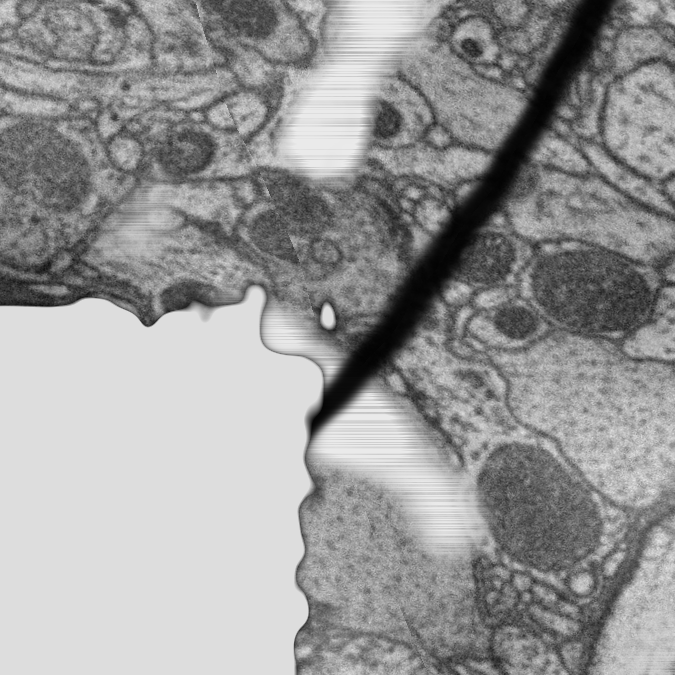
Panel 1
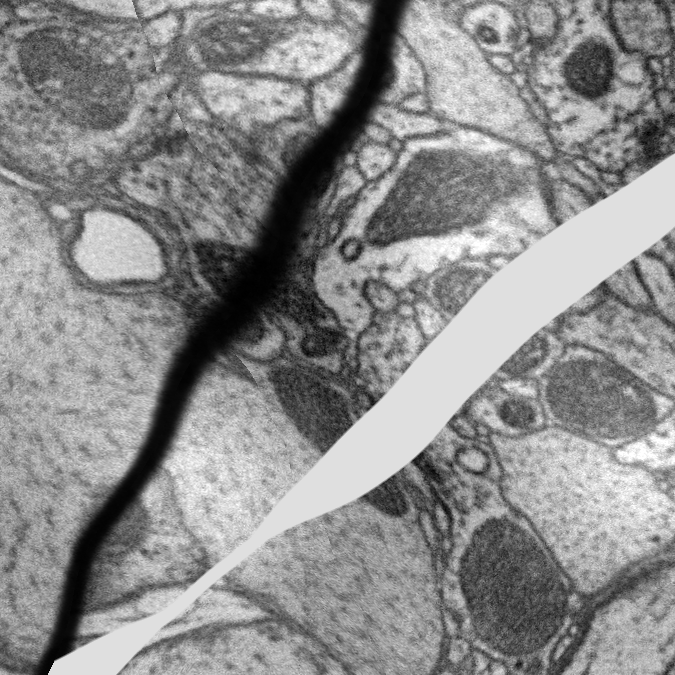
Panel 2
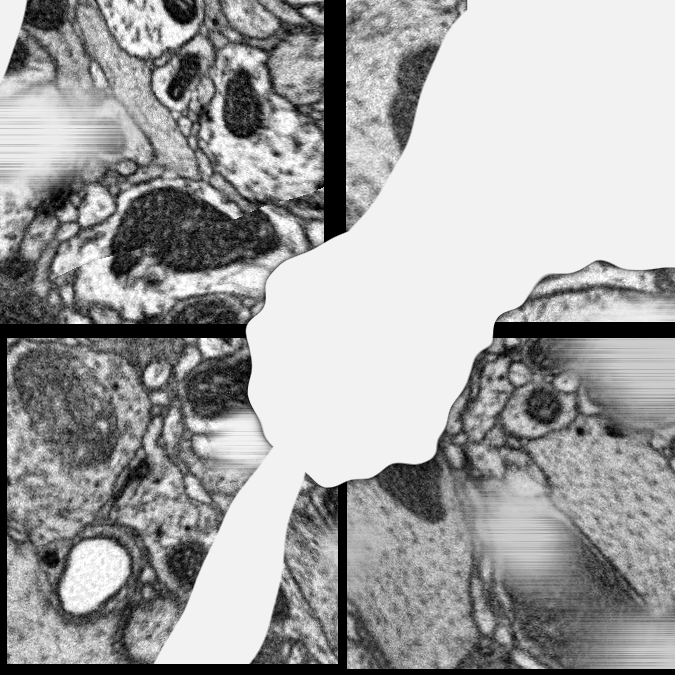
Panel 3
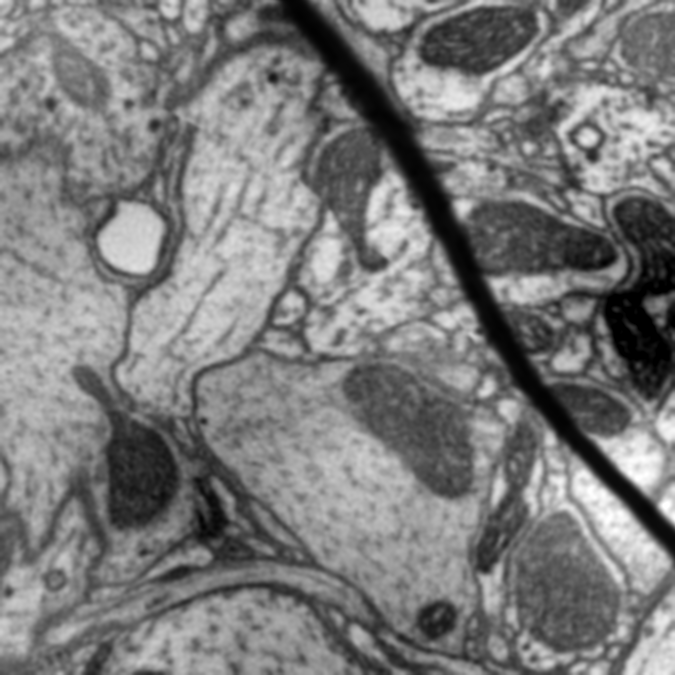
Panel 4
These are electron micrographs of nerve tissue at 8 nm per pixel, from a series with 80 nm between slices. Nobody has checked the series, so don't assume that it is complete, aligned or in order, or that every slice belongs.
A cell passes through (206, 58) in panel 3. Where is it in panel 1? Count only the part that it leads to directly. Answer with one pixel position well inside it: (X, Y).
(474, 40)

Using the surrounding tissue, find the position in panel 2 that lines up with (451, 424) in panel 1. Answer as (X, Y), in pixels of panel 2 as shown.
(446, 496)

